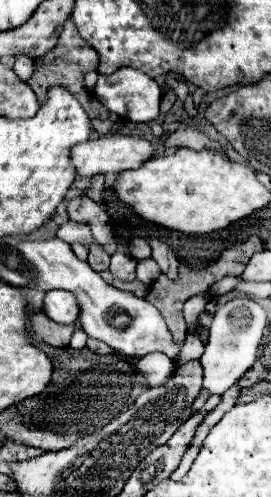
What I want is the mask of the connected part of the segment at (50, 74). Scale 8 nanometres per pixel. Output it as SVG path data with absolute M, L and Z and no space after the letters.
M71 18L65 22L59 42L45 56L35 60L35 72L29 78L29 86L37 94L39 102L45 100L45 92L53 84L65 84L69 90L79 90L87 94L85 88L77 88L77 34L71 34L75 24Z

